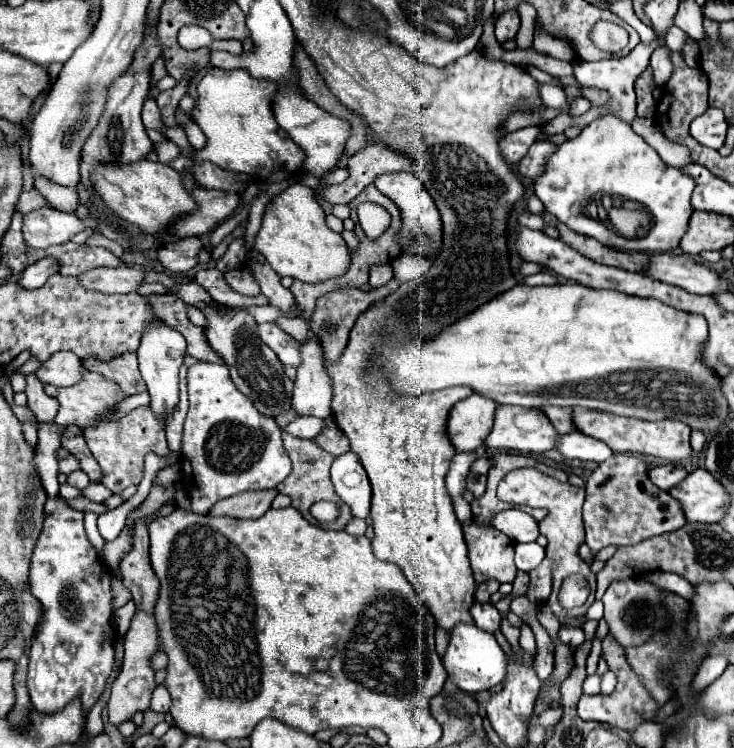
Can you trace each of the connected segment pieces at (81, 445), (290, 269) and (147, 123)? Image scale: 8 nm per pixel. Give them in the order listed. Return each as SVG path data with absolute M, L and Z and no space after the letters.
M75 425L68 426L62 433L62 447L68 449L68 453L72 453L80 461L80 469L84 469L88 473L92 483L100 481L100 477L102 477L100 465L92 457L90 449L82 437L82 429L78 429Z
M290 185L282 197L274 197L274 203L266 207L262 229L256 235L254 249L260 251L272 269L282 277L300 279L304 283L322 283L334 277L342 277L350 265L350 253L340 233L334 233L326 221L324 211L316 201L316 195L306 185Z
M148 93L146 101L144 101L144 109L142 109L142 121L146 129L162 129L162 119L160 119L160 111L156 105L156 99Z

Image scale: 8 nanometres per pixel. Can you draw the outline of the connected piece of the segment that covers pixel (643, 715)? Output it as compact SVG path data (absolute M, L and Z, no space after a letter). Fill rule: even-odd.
M608 635L602 639L602 659L608 663L610 669L614 669L614 673L618 677L618 685L616 685L614 693L610 693L610 695L582 695L578 701L578 715L584 721L598 721L598 723L606 723L610 727L618 727L624 731L634 731L640 723L654 719L654 715L658 711L656 701L650 697L650 693L646 693L644 685L640 685L638 677L626 663L624 649L620 645L616 645L616 641L612 641L612 637L608 637Z

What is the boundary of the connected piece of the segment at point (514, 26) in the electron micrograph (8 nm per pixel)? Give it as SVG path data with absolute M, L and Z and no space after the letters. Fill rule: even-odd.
M508 11L508 13L502 13L498 19L496 19L496 39L502 43L506 39L514 39L516 33L520 29L520 15L518 11Z

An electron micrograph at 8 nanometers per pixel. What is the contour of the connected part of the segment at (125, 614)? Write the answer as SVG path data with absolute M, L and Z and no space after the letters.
M128 601L124 607L120 607L120 609L114 611L114 627L116 627L118 633L126 633L128 631L134 613L136 613L134 601Z

